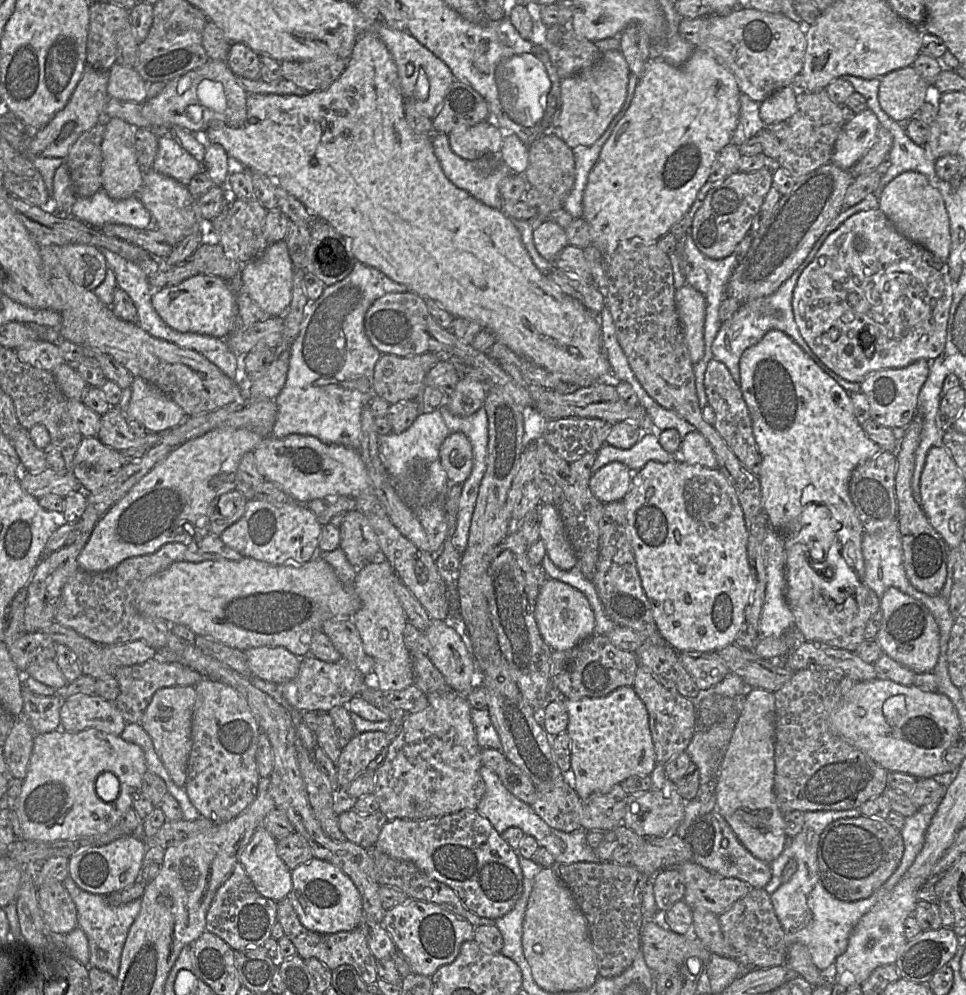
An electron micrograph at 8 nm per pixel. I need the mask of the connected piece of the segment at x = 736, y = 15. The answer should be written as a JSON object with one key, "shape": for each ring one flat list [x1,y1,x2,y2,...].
{"shape":[[751,7,736,9,728,15,706,15,695,19,682,19,679,34,695,48,710,53,716,61,735,77,741,94,761,103,777,90,791,86,794,77,801,73,807,47,804,24,797,23,783,13,772,14]]}

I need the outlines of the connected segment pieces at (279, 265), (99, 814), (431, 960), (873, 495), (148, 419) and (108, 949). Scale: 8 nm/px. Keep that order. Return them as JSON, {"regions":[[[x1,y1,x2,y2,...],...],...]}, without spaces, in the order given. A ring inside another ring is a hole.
{"regions":[[[282,240,269,244,262,254,242,266,240,283,267,316,283,316,291,303,293,270,287,245]],[[87,728,78,733,70,733,64,730,56,730,54,732,46,734,35,734,33,738,33,749,29,760,27,773,24,780,22,781,20,793,14,801,14,806,11,807,16,810,19,818,21,826,21,839,32,842,54,842,61,840,76,840,106,833,115,825,117,825,122,815,125,814,125,812,132,807,134,794,136,791,139,791,143,776,147,771,148,769,144,753,137,744,126,742,119,736,114,736,110,733,106,733,95,728],[105,772,110,772,114,774,119,781,118,796,110,803,105,803,98,799,94,790,97,778]],[[412,898,385,912,382,922,395,946,407,958,411,973,432,977,443,965,452,963,465,941,474,939,474,926,443,907]],[[881,451,876,456,861,462,851,473,849,495,856,508,864,533,877,533,886,528,897,516,895,496,895,453]],[[134,377,127,419,142,423,148,432,161,433,179,425,186,414,166,394,141,377]],[[67,877,62,883,76,905,78,927,84,931,88,940,88,966,96,967,116,977,119,972,123,946,128,931,140,911,141,900,137,899,124,905,112,906,108,903,106,896,81,889,70,877]]]}

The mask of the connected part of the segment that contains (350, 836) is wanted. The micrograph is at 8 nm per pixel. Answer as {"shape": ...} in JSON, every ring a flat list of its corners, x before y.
{"shape":[[352,809,338,817,339,828,346,840,365,849,374,847,386,822,388,820,380,810,370,815,363,815]]}

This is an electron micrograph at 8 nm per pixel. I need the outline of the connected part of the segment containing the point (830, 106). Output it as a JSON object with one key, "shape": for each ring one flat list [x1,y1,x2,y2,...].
{"shape":[[825,90,805,91,797,95,796,112,787,122,790,134,780,141,776,166,786,169,791,177,799,178,831,162,835,142,846,123,842,115,842,105,833,102]]}

